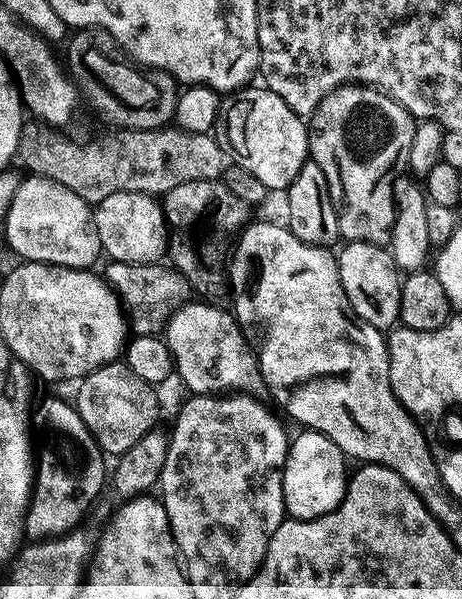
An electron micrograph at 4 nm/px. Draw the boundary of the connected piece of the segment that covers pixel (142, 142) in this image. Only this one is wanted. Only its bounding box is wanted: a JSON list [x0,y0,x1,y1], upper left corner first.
[18,121,226,205]

